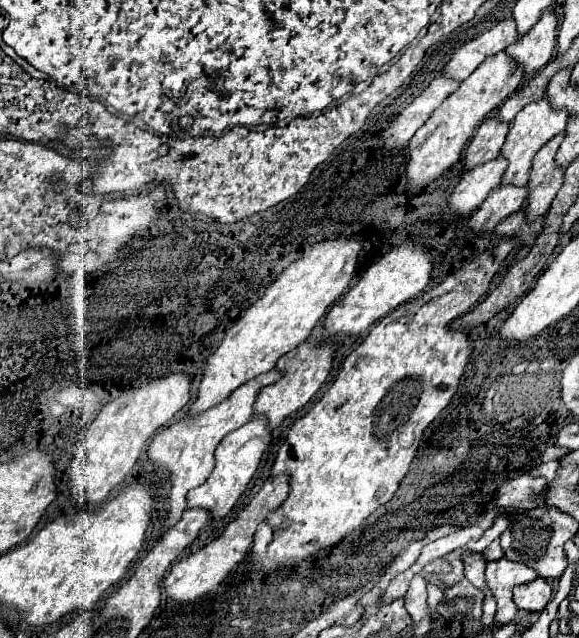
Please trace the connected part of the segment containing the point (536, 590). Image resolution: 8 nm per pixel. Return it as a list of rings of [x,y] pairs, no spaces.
[[[537,578],[529,584],[521,584],[513,588],[513,598],[519,610],[527,610],[527,612],[535,612],[535,610],[543,610],[547,606],[547,602],[551,600],[553,588],[543,580]]]

